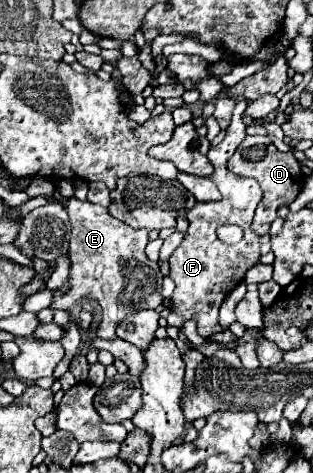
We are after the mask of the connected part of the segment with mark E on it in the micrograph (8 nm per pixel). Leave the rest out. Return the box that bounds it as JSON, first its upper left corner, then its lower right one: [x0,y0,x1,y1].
[37,198,163,340]

